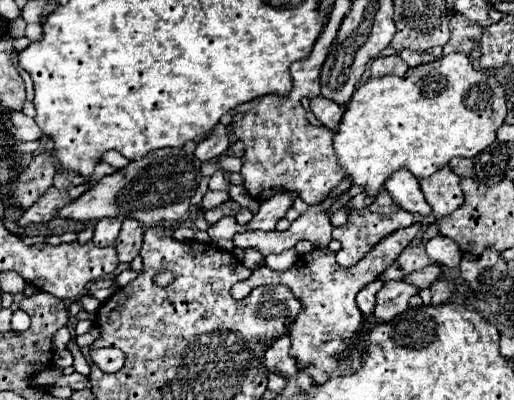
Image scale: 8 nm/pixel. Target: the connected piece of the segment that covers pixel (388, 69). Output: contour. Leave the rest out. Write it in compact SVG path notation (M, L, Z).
M377 56L371 62L371 78L381 78L381 76L403 76L407 72L407 64L399 56Z

